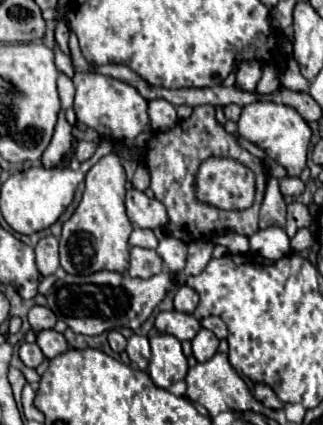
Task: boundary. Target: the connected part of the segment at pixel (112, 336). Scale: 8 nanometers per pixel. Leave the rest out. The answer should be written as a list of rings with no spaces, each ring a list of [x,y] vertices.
[[[112,330],[110,334],[108,334],[108,342],[110,342],[110,348],[114,350],[114,352],[124,352],[126,350],[126,338],[120,334],[120,332],[116,332],[116,330]]]

